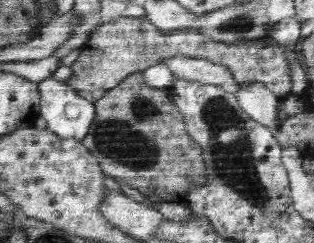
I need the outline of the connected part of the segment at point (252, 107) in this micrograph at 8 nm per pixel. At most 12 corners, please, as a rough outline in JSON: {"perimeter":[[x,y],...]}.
{"perimeter":[[261,82],[240,86],[242,110],[266,128],[280,100]]}

